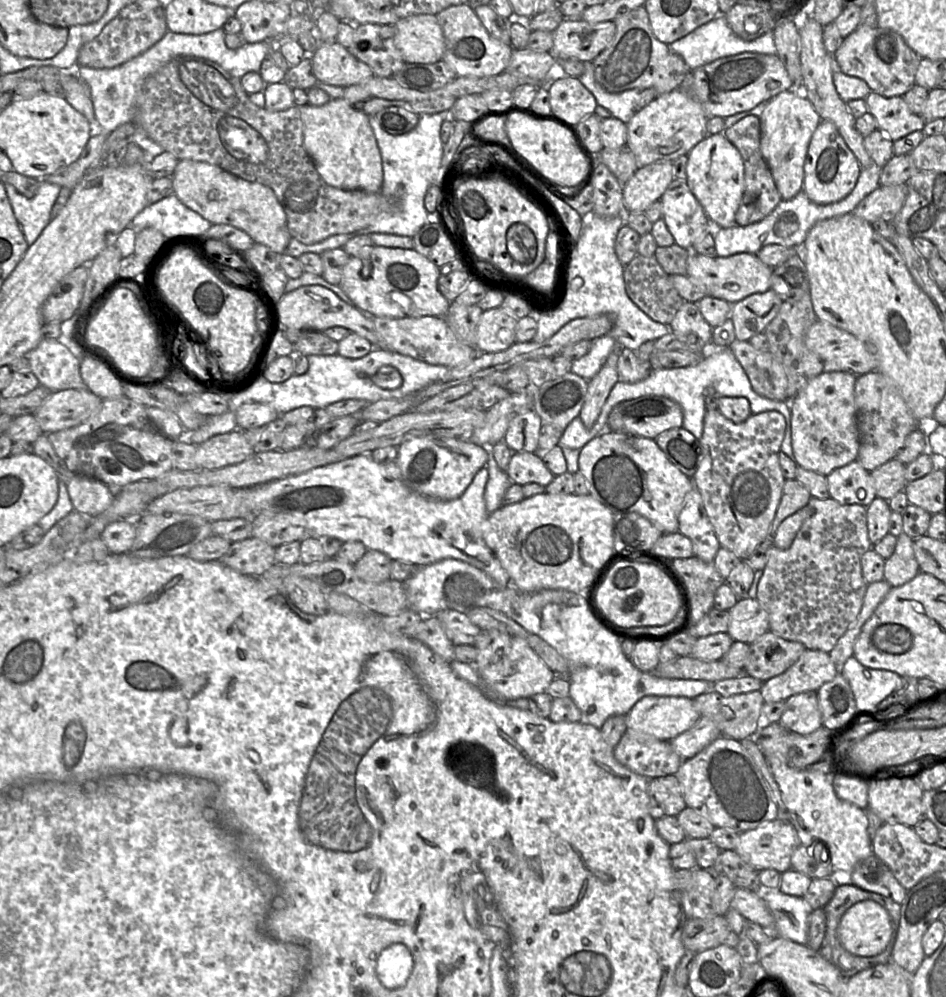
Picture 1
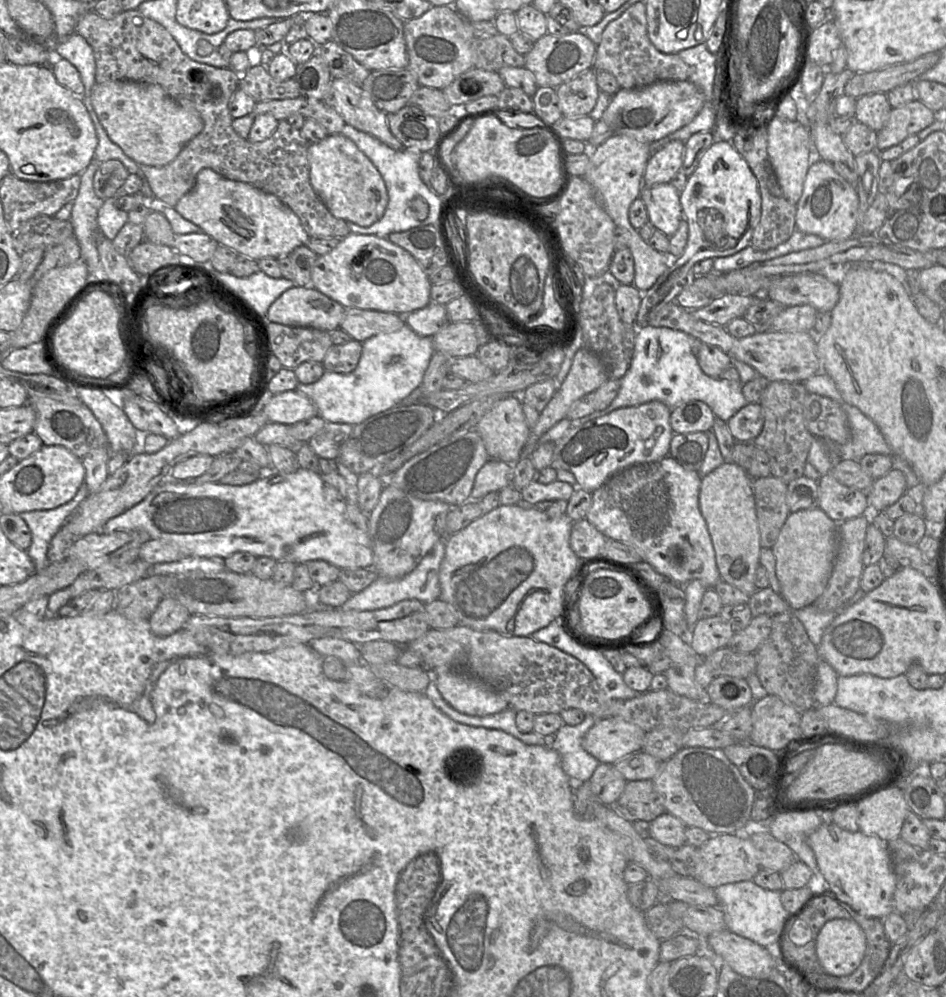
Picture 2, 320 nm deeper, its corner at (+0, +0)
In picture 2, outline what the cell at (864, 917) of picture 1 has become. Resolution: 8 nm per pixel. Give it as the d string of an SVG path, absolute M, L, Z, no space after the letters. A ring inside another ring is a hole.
M833 919L824 924L816 942L816 954L824 972L832 979L846 979L860 965L866 951L866 936L850 919Z

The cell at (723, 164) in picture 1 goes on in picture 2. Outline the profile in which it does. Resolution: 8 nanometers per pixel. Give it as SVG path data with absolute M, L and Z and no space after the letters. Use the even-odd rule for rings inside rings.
M714 142L688 177L680 193L684 219L688 223L688 242L684 253L643 293L634 322L636 329L649 326L649 320L694 279L692 267L707 258L731 256L750 245L761 217L761 194L755 175L731 142Z

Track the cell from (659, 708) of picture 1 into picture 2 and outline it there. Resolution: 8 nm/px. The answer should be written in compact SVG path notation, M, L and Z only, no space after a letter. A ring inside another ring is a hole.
M618 717L600 719L582 739L582 747L599 763L614 764L642 749L646 732Z

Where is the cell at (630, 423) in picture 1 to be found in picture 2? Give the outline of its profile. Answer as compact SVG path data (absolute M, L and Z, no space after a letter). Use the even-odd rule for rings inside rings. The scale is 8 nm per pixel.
M692 400L671 410L670 425L676 434L708 432L713 427L715 417L705 402Z

